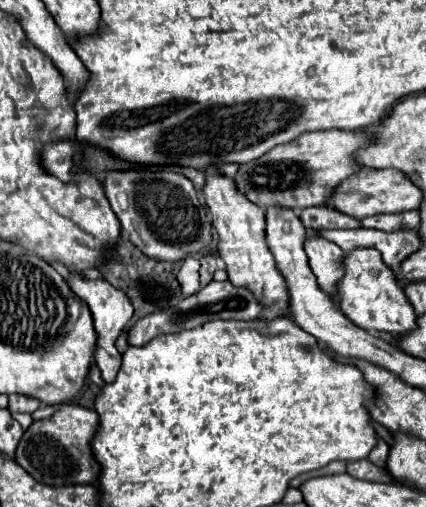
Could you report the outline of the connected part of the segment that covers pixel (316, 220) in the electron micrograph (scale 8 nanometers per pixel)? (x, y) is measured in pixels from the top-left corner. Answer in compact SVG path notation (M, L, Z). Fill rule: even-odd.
M326 205L304 209L300 215L300 221L304 223L306 229L358 229L362 227L358 219L338 213L336 209L328 209Z

